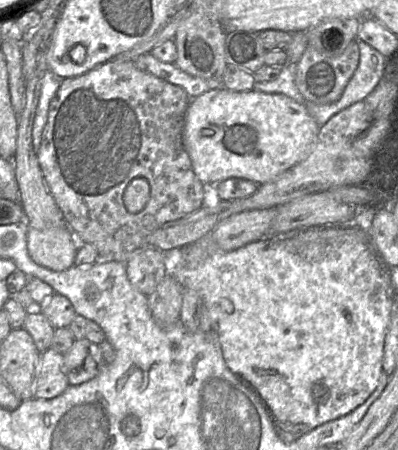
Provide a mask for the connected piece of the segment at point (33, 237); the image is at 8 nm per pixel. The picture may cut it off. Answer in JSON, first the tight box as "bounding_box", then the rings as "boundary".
{"bounding_box":[27,226,78,271],"boundary":[[[68,226],[47,230],[29,227],[27,250],[37,265],[52,271],[64,271],[74,266],[78,241]]]}

